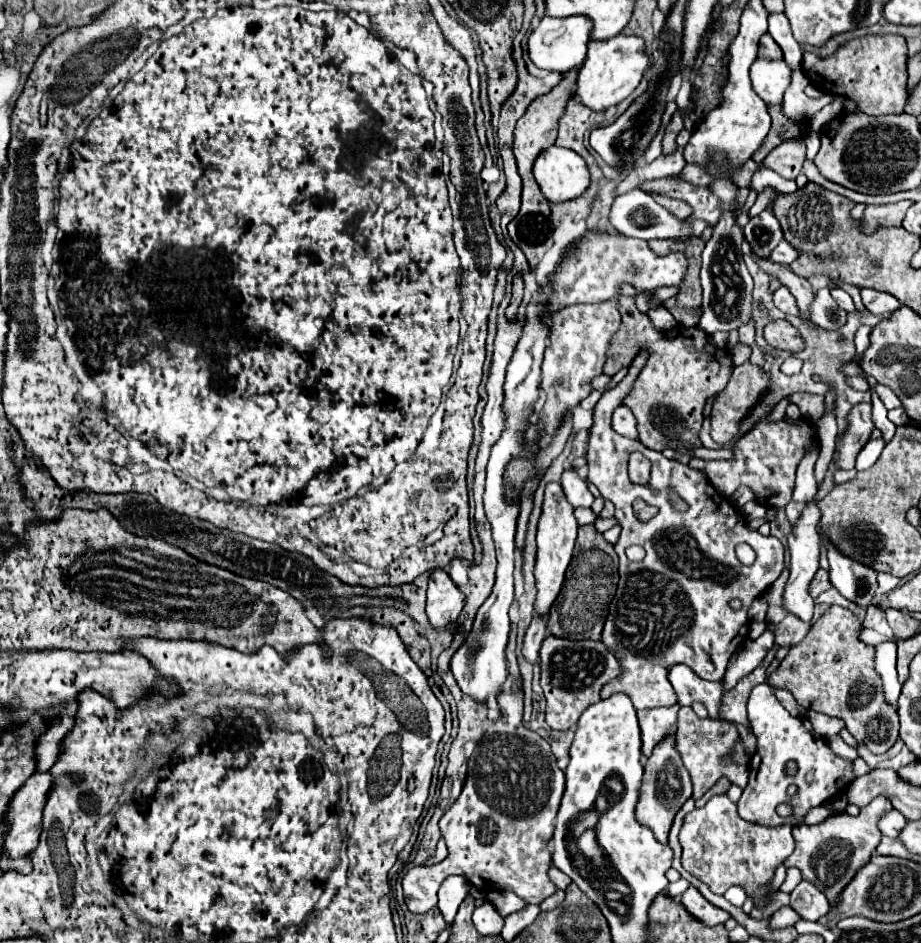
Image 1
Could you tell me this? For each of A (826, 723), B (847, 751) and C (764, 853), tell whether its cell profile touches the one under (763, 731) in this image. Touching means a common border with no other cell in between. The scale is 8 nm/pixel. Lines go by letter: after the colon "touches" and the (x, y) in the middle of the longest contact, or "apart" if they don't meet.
A: touches (813, 728)
B: touches (834, 752)
C: touches (759, 823)

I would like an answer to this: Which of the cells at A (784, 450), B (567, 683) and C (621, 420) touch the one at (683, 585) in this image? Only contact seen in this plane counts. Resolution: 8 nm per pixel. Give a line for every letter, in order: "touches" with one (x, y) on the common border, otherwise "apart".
A: touches (717, 490)
B: touches (617, 660)
C: touches (611, 425)

